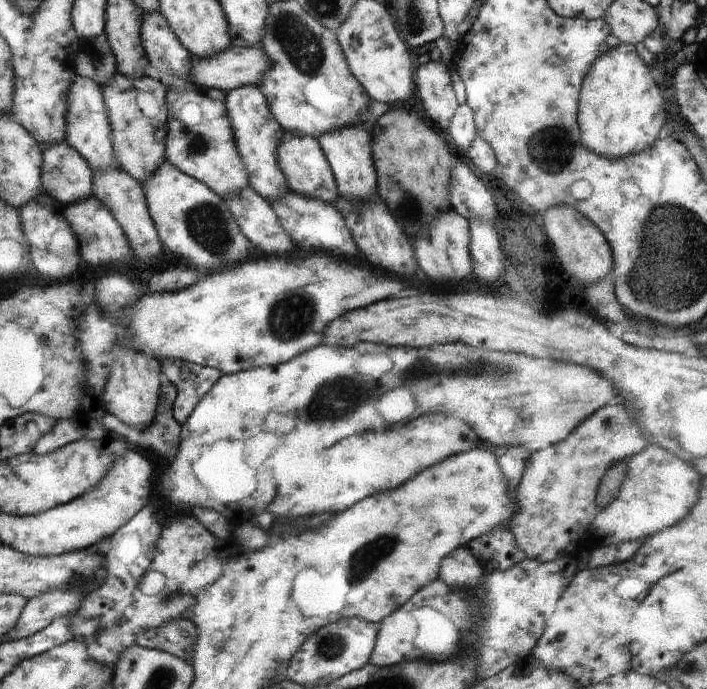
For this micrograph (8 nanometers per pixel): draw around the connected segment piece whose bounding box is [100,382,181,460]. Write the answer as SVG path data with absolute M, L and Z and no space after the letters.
M170 382L162 385L162 398L160 408L139 433L135 426L123 423L120 418L112 413L100 418L108 430L117 432L132 444L145 448L152 454L158 454L162 458L172 460L178 452L180 444L181 424L174 418L173 404L177 397L177 388Z

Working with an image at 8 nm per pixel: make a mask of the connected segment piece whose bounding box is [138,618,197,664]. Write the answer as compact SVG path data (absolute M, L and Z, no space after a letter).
M180 618L161 629L141 633L138 644L147 649L158 649L173 654L192 664L196 639L196 625L188 618Z

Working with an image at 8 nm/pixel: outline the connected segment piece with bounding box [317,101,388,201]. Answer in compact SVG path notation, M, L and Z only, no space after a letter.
M370 101L369 107L361 114L361 119L351 125L341 126L330 133L321 134L317 140L321 149L328 155L329 165L337 178L338 192L342 197L366 200L368 196L376 195L377 172L374 168L373 152L371 149L372 128L378 118L388 110L388 105L383 102Z

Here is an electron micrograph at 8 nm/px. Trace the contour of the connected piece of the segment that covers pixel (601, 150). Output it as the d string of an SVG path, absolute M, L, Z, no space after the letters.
M621 42L616 47L610 47L608 53L596 58L581 84L580 110L578 110L578 124L582 130L580 144L609 159L622 159L641 153L644 148L656 142L658 132L664 126L662 104L664 104L662 92L656 86L644 60L636 54L634 45Z

